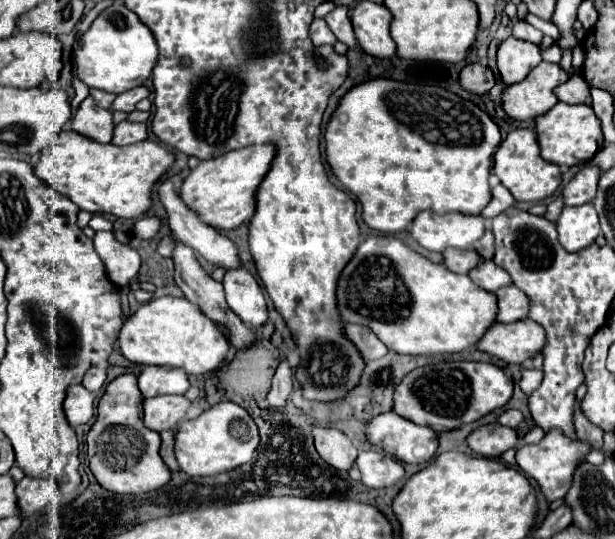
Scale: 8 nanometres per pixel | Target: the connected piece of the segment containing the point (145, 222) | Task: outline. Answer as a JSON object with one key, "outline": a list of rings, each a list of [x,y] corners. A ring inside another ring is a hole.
{"outline":[[[157,216],[144,217],[136,221],[133,227],[133,235],[141,239],[153,239],[162,226],[162,221]]]}

